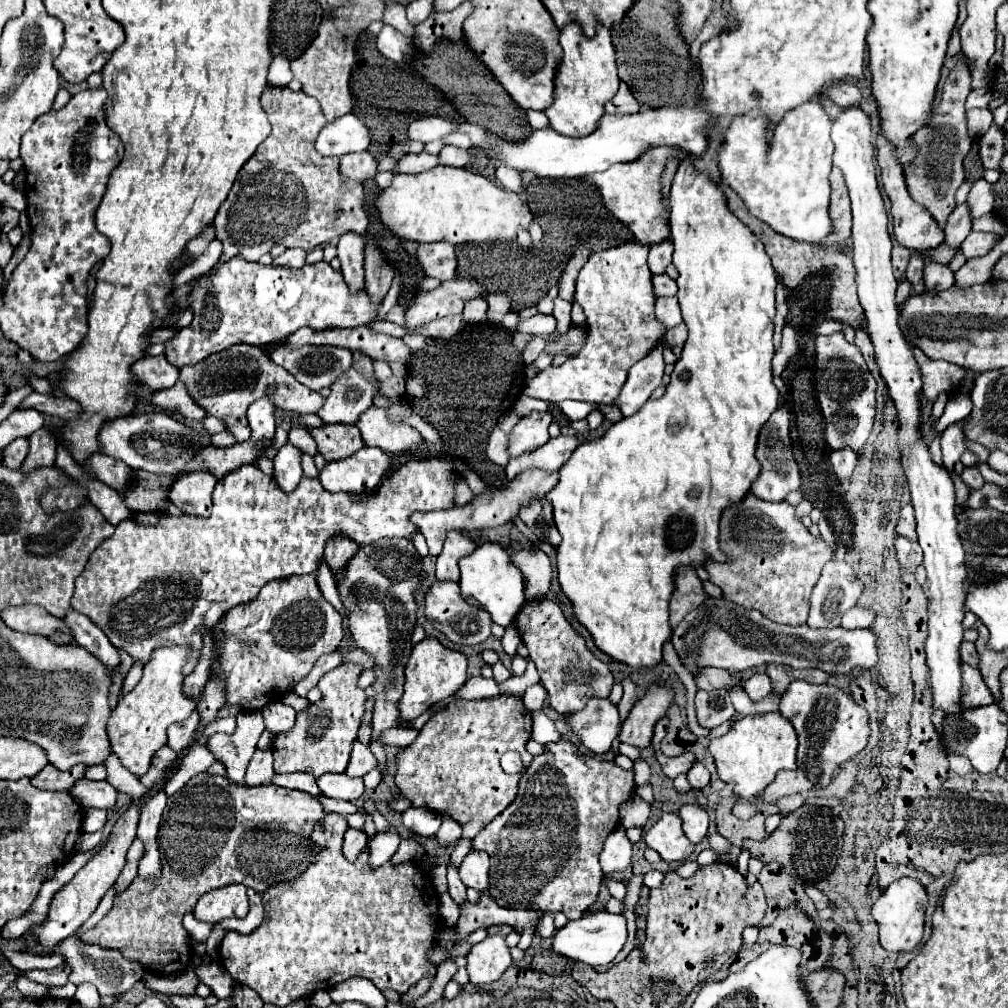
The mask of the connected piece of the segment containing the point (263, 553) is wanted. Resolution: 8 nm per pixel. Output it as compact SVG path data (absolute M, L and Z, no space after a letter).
M443 455L431 459L411 459L393 471L373 495L353 499L347 493L329 493L323 489L319 479L309 477L303 477L295 491L285 493L273 477L263 475L255 465L243 465L217 481L211 517L137 513L133 515L135 519L119 523L115 533L93 551L85 571L77 577L71 609L95 621L111 639L111 645L131 655L135 665L149 663L151 653L157 647L189 647L187 663L183 665L183 675L189 675L201 659L203 635L211 631L233 607L255 601L265 583L287 579L291 575L313 573L323 559L325 543L335 537L347 537L357 545L375 543L381 537L407 539L407 531L415 531L415 523L409 521L415 511L427 513L435 509L451 509L455 505L455 483L461 477L463 475L455 465L455 457Z

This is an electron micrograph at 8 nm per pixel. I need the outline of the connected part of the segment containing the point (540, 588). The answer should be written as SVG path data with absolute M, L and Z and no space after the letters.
M541 549L531 551L511 551L513 563L519 567L527 579L527 599L541 599L551 587L551 561Z

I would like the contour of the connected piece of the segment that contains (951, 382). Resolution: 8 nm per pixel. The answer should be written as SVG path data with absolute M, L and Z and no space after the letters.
M919 347L913 349L913 357L915 357L915 361L919 363L919 369L921 369L921 379L923 379L921 395L927 401L935 403L939 393L949 393L951 389L961 385L961 379L965 375L963 367L957 367L957 365L947 363L947 361L927 359L923 355L923 351L919 351Z

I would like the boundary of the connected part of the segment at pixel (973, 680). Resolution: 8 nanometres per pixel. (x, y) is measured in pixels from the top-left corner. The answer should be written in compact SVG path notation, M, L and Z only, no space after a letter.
M965 663L961 665L961 671L963 671L963 697L961 697L963 707L975 709L975 707L991 705L993 695L989 691L989 687L983 683L981 673Z

